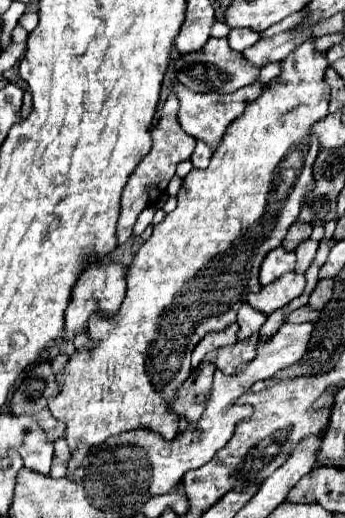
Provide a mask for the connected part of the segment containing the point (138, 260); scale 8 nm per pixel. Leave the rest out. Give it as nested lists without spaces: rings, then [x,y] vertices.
[[[307,39],[305,43],[301,43],[295,51],[291,51],[283,61],[281,61],[281,73],[269,81],[263,89],[263,93],[253,101],[249,103],[249,107],[245,109],[245,113],[241,117],[237,117],[225,131],[219,147],[215,149],[213,157],[211,157],[211,163],[207,169],[191,169],[191,173],[183,179],[183,185],[179,189],[179,195],[177,195],[177,207],[175,211],[167,213],[167,217],[155,225],[153,229],[153,235],[143,243],[143,247],[137,251],[137,255],[133,257],[133,263],[131,267],[127,269],[127,295],[119,307],[119,311],[111,317],[101,317],[101,315],[91,315],[89,323],[87,323],[87,335],[89,335],[89,341],[85,347],[77,349],[71,359],[67,361],[67,365],[63,367],[63,371],[59,371],[59,379],[63,379],[63,389],[57,397],[49,399],[49,409],[53,413],[55,419],[63,419],[67,423],[67,429],[65,429],[65,439],[67,439],[67,445],[71,451],[75,451],[77,443],[83,441],[87,445],[101,445],[107,437],[111,435],[119,435],[121,431],[131,431],[131,429],[151,429],[151,431],[159,431],[167,441],[173,439],[175,433],[179,433],[179,415],[173,411],[171,403],[173,403],[173,397],[175,397],[175,389],[187,379],[187,375],[191,373],[191,351],[195,349],[195,345],[211,331],[223,331],[227,325],[231,325],[237,317],[237,309],[243,305],[243,301],[247,299],[247,295],[251,291],[259,291],[261,285],[259,285],[259,267],[261,267],[261,261],[265,259],[267,251],[275,249],[277,245],[281,245],[281,241],[285,239],[287,235],[287,229],[291,227],[293,221],[297,221],[299,217],[299,211],[301,211],[301,205],[307,197],[307,193],[315,187],[315,179],[313,179],[313,163],[321,151],[321,145],[319,145],[319,139],[311,135],[311,127],[313,123],[317,123],[319,119],[325,117],[325,105],[321,105],[325,99],[327,99],[327,93],[329,93],[329,87],[325,85],[325,71],[327,71],[329,63],[327,63],[327,57],[325,57],[325,51],[317,51],[313,41]]]

